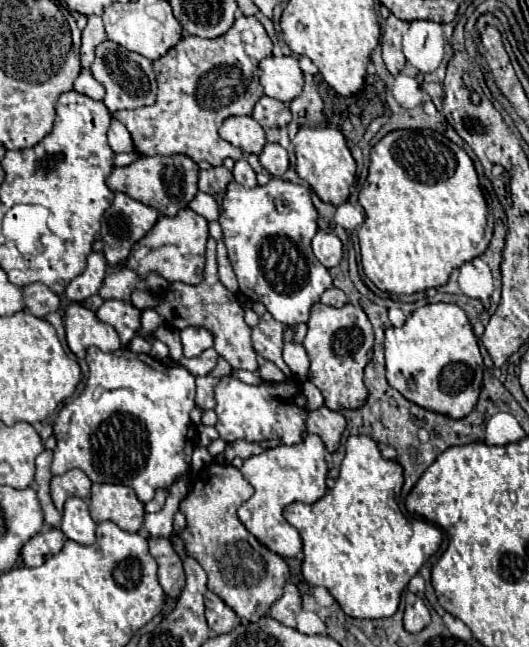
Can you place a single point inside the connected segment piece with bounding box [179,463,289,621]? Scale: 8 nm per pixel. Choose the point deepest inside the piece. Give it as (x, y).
(245, 574)

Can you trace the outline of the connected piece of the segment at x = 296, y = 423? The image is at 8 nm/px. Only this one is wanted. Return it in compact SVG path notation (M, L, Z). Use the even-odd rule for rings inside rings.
M229 375L223 377L215 387L215 401L217 401L215 429L219 431L219 437L225 443L235 443L239 439L247 443L275 439L279 443L293 445L301 441L309 409L307 409L307 397L303 393L303 383L293 377L279 383L263 381L261 385L247 385L237 377Z

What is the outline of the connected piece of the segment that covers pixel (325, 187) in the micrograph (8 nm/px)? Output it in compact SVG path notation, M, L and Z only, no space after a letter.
M325 127L325 129L299 129L299 133L293 137L295 145L295 171L297 175L311 185L311 189L317 193L317 197L323 203L341 205L349 199L349 187L355 181L355 159L351 157L351 151L345 145L345 139L339 129Z

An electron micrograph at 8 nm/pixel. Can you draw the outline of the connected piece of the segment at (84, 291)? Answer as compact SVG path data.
M93 251L87 257L87 267L81 275L77 275L65 289L65 297L71 301L85 301L91 295L97 295L103 279L105 279L105 271L107 271L107 261L103 257L103 253Z

